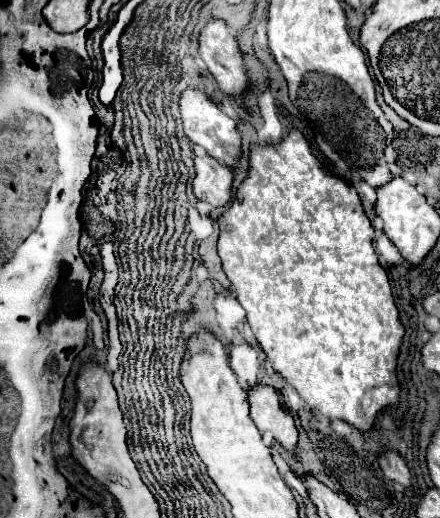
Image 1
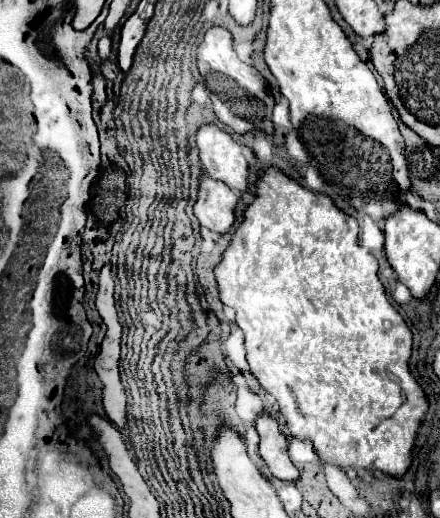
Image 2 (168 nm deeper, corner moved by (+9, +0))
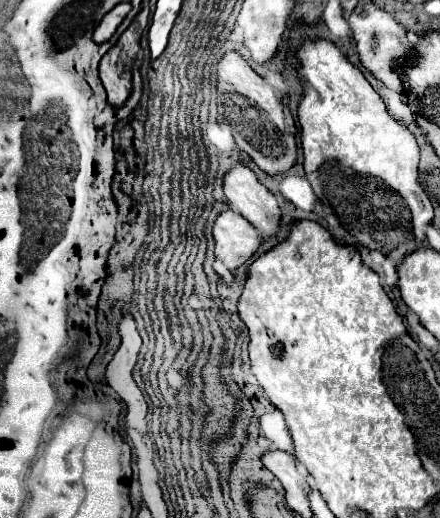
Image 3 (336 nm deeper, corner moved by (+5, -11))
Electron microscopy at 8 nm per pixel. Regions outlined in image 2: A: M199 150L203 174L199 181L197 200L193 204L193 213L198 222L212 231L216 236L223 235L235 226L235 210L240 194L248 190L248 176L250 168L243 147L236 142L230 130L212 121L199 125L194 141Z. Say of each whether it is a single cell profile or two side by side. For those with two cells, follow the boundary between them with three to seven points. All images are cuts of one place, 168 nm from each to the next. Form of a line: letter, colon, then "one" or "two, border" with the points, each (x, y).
A: two, border (203, 172), (212, 178), (219, 179), (228, 187), (240, 193)

